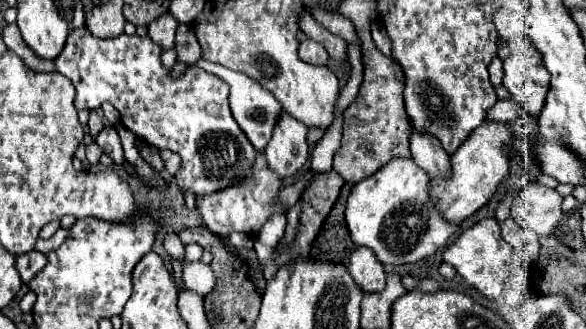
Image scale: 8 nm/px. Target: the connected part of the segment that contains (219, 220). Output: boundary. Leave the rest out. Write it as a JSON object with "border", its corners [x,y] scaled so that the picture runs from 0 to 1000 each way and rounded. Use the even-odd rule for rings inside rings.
{"border":[[[437,465],[437,489],[430,502],[430,532],[399,556],[379,581],[365,581],[358,593],[334,593],[334,641],[341,647],[348,684],[372,714],[392,714],[396,702],[410,702],[420,714],[440,714],[447,684],[471,647],[488,647],[471,623],[474,581],[481,568],[481,538],[461,520],[451,465]]]}

